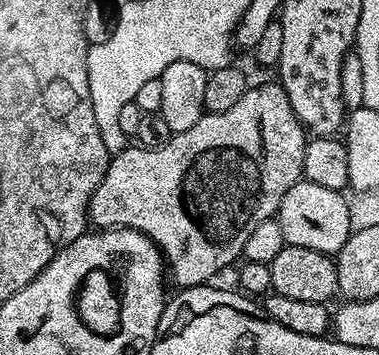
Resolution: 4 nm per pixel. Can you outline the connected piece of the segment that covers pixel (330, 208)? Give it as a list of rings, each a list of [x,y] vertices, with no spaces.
[[[299,181],[292,185],[292,189],[284,193],[284,201],[280,201],[276,218],[289,246],[316,249],[316,253],[331,257],[337,256],[351,233],[347,196],[342,191],[324,189],[324,185],[315,183]]]

